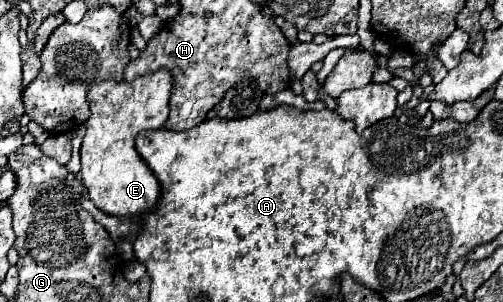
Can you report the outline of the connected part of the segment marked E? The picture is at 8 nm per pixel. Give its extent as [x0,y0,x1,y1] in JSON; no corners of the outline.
[82,70,172,216]

